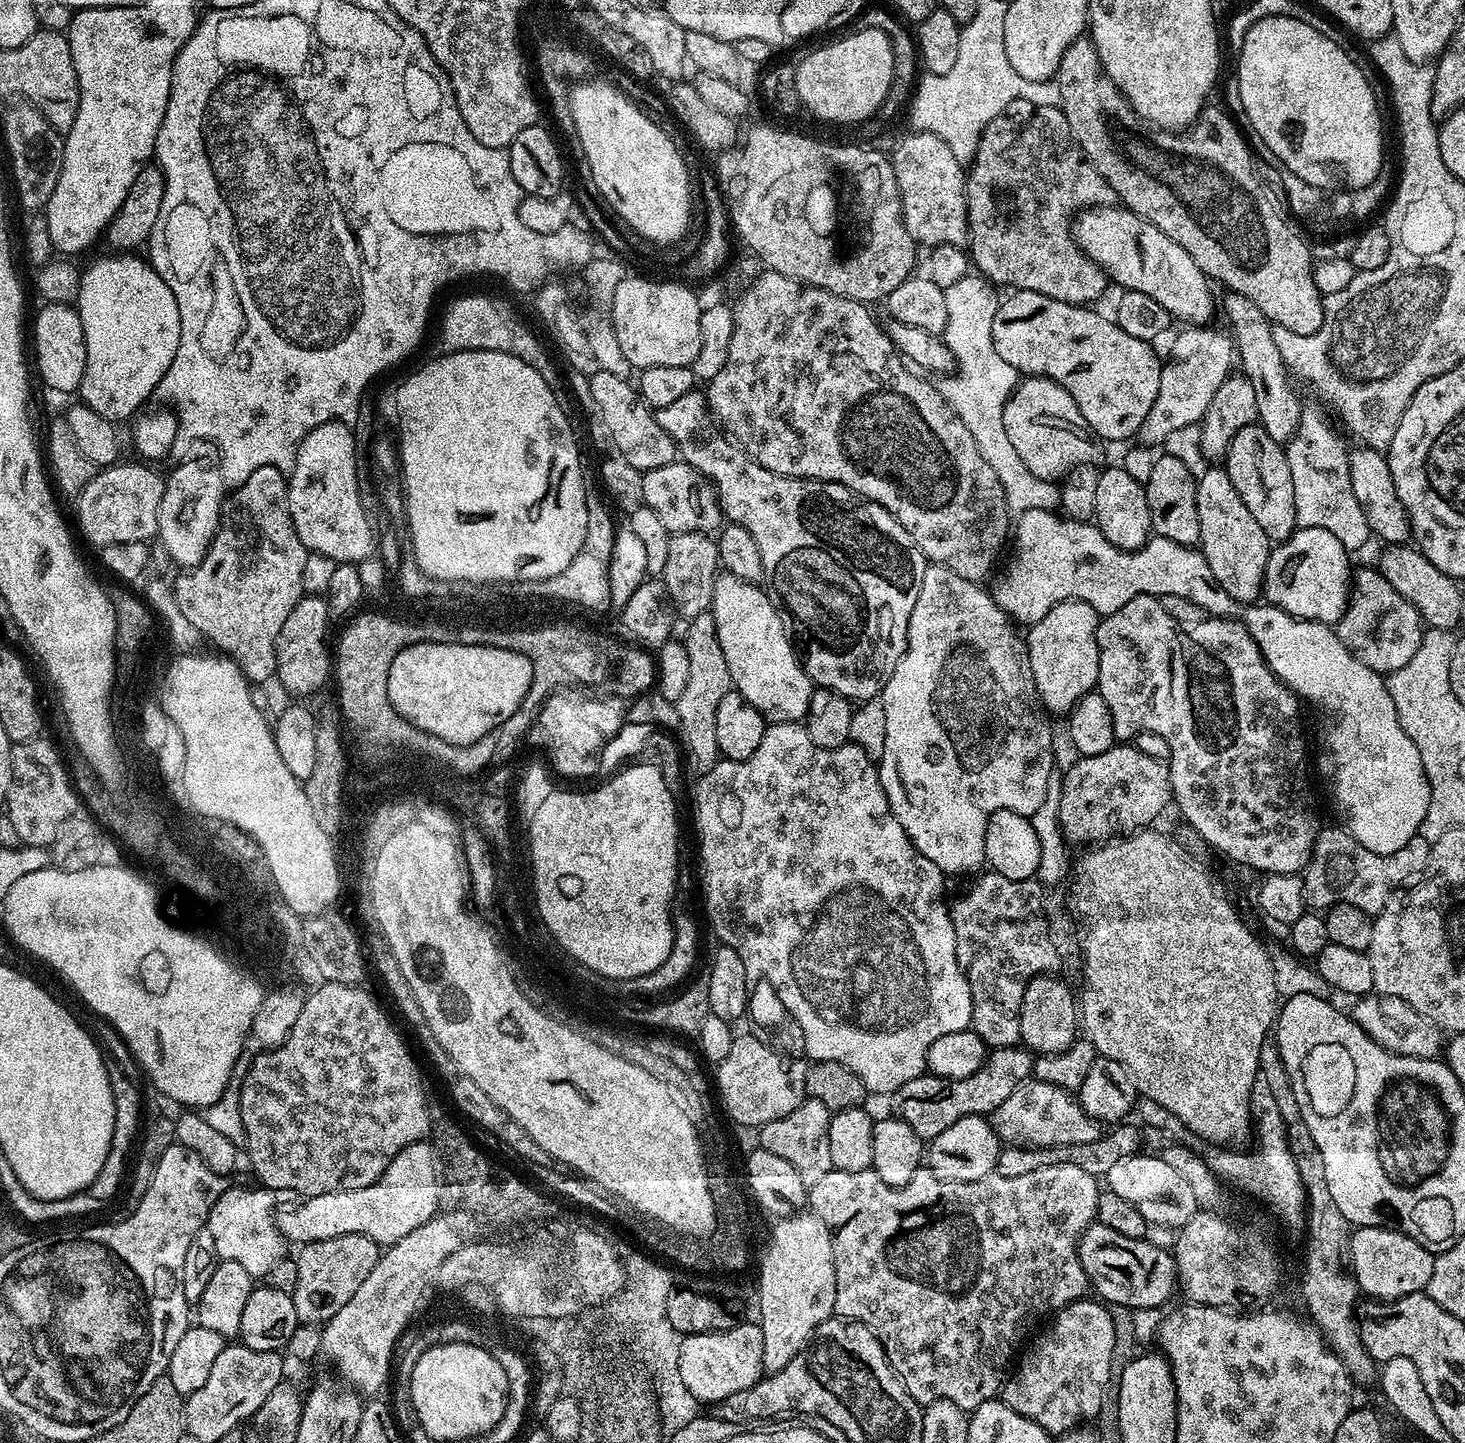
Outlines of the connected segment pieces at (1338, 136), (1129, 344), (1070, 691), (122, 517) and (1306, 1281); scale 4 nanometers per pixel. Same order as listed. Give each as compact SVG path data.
M1293 16L1262 18L1260 23L1252 25L1251 32L1246 34L1246 38L1238 50L1237 56L1240 57L1236 60L1236 88L1240 91L1240 108L1244 111L1244 116L1248 119L1253 134L1265 144L1263 147L1267 151L1273 152L1286 167L1294 170L1294 174L1298 174L1298 178L1302 178L1302 182L1310 182L1310 186L1318 186L1319 188L1329 186L1335 186L1341 190L1361 188L1362 185L1369 184L1373 176L1377 176L1382 171L1382 164L1380 164L1380 108L1378 105L1372 104L1372 92L1370 89L1364 88L1363 74L1356 72L1355 66L1348 64L1347 58L1340 56L1338 49L1332 48L1332 43L1331 39L1318 34L1314 30L1314 26L1300 24L1298 18Z
M1016 290L1011 294L1005 295L1000 301L1000 309L998 314L994 314L994 350L998 350L999 356L1006 362L1010 362L1010 366L1016 368L1017 373L1024 376L1045 376L1054 382L1058 382L1058 386L1062 386L1070 394L1070 398L1074 398L1074 402L1078 402L1078 410L1082 414L1082 418L1086 418L1086 422L1094 429L1097 437L1101 441L1107 440L1128 440L1139 433L1142 422L1146 422L1146 414L1150 414L1150 406L1154 406L1154 398L1158 398L1158 386L1160 385L1160 370L1162 367L1161 357L1156 357L1156 352L1149 341L1142 338L1134 338L1130 334L1126 334L1126 330L1122 330L1115 319L1103 316L1100 312L1092 312L1091 307L1081 306L1079 304L1067 304L1066 302L1058 302L1058 298L1046 298L1046 294L1038 294L1034 290L1026 290L1025 292Z
M1058 602L1042 622L1031 625L1026 632L1026 647L1034 686L1040 703L1049 713L1067 714L1087 692L1096 688L1098 678L1098 642L1096 631L1101 617L1086 602Z
M117 462L97 471L92 481L82 489L76 504L80 532L96 544L97 549L114 546L118 542L148 542L159 533L158 514L162 506L165 477L147 463Z
M1303 1120L1288 1125L1288 1145L1302 1178L1304 1193L1308 1196L1306 1235L1303 1237L1304 1273L1300 1276L1300 1292L1304 1295L1305 1306L1308 1307L1307 1315L1342 1362L1342 1366L1346 1366L1353 1381L1357 1385L1368 1384L1371 1380L1373 1383L1378 1364L1370 1358L1360 1337L1358 1304L1356 1308L1356 1299L1361 1299L1362 1293L1356 1275L1352 1272L1350 1258L1354 1226L1346 1218L1346 1214L1338 1210L1334 1197L1330 1195L1330 1186L1326 1183L1326 1166L1322 1163L1322 1150L1318 1150L1318 1145L1314 1143L1310 1130L1306 1130Z

